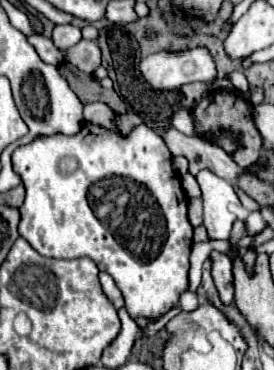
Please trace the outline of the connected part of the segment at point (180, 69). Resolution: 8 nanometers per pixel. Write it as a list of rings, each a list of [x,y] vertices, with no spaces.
[[[194,48],[180,54],[152,54],[140,62],[140,74],[156,90],[176,90],[188,82],[214,82],[216,66],[206,48]]]

